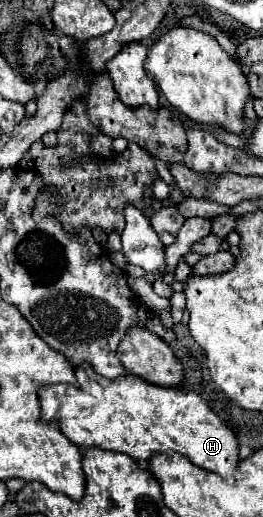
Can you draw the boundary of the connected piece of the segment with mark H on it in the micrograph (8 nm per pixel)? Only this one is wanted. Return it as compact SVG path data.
M91 364L75 368L81 388L67 384L43 386L39 400L43 416L57 420L61 432L79 448L101 448L127 454L147 462L155 454L179 452L195 466L215 472L227 480L235 478L239 466L239 442L233 430L207 406L207 402L183 388L157 388L139 376L115 380L99 376Z

